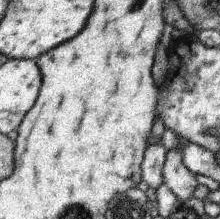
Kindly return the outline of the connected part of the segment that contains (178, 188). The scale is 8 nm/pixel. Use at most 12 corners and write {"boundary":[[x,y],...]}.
{"boundary":[[190,140],[168,152],[164,182],[176,198],[186,201],[197,188],[197,176],[184,161]]}

